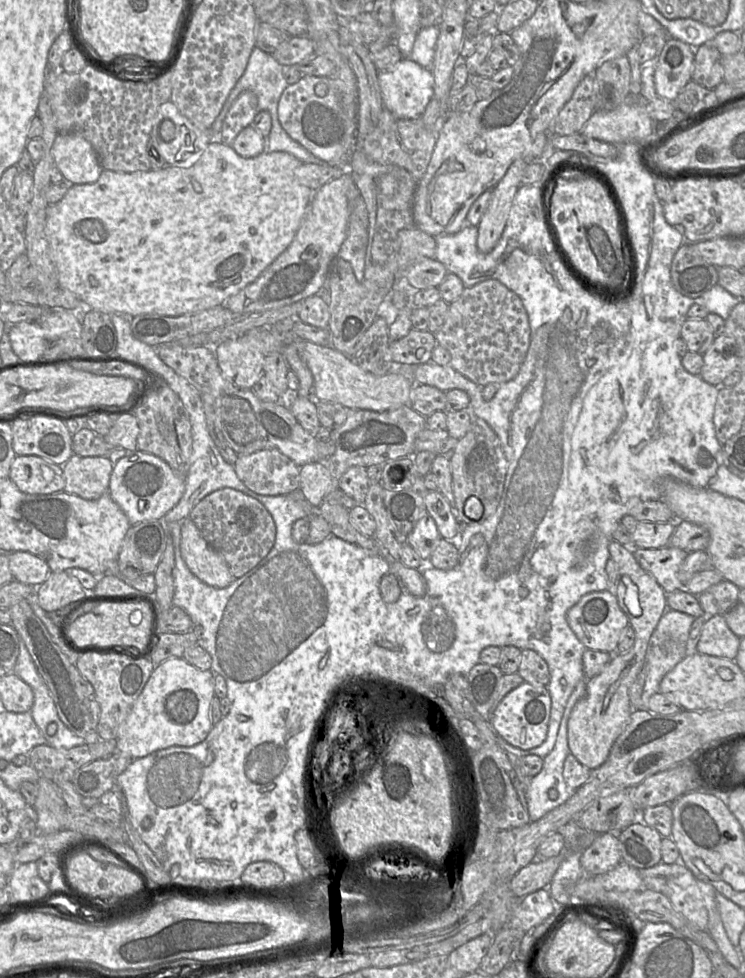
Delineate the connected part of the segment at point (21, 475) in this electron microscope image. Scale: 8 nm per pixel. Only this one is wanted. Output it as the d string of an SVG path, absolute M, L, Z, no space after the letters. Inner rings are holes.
M16 455L8 478L27 494L62 492L65 486L62 466L34 455Z

